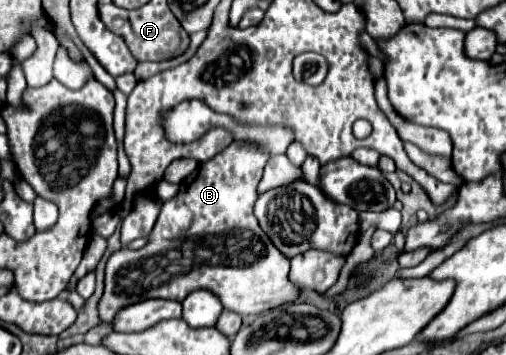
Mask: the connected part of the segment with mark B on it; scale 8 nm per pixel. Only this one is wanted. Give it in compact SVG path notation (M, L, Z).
M233 141L213 159L199 163L199 167L185 181L181 181L177 195L161 205L161 213L155 229L149 235L149 243L139 251L119 249L109 257L105 267L105 291L97 305L99 319L103 323L111 323L121 307L145 299L161 297L183 301L195 289L213 291L225 309L231 309L239 315L259 315L297 301L301 289L289 281L289 259L271 243L253 215L257 185L267 159L269 153L259 145Z

